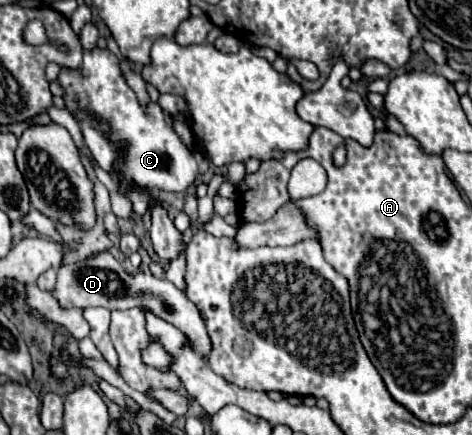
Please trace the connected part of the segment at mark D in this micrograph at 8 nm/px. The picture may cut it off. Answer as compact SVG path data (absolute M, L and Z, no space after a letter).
M108 251L98 253L86 261L78 261L72 265L62 265L58 269L58 281L54 289L54 297L62 307L106 307L106 309L132 309L140 307L156 317L172 323L180 329L188 339L194 341L198 353L206 357L210 351L210 339L206 337L206 325L202 325L202 317L194 303L168 279L156 279L150 273L128 273L118 259L114 259Z

